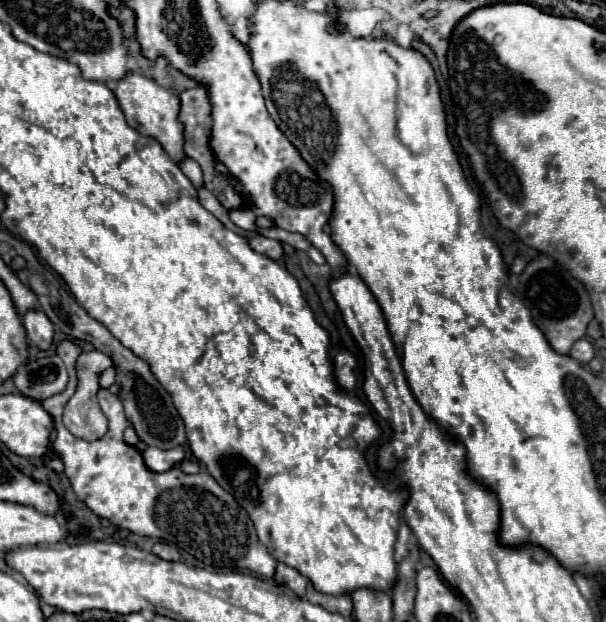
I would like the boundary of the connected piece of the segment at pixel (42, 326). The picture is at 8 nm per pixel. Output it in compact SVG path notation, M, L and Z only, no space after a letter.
M28 310L24 316L24 326L28 332L28 340L32 344L36 344L42 350L48 350L52 344L52 336L54 336L54 328L52 322L48 320L48 316L42 310Z

